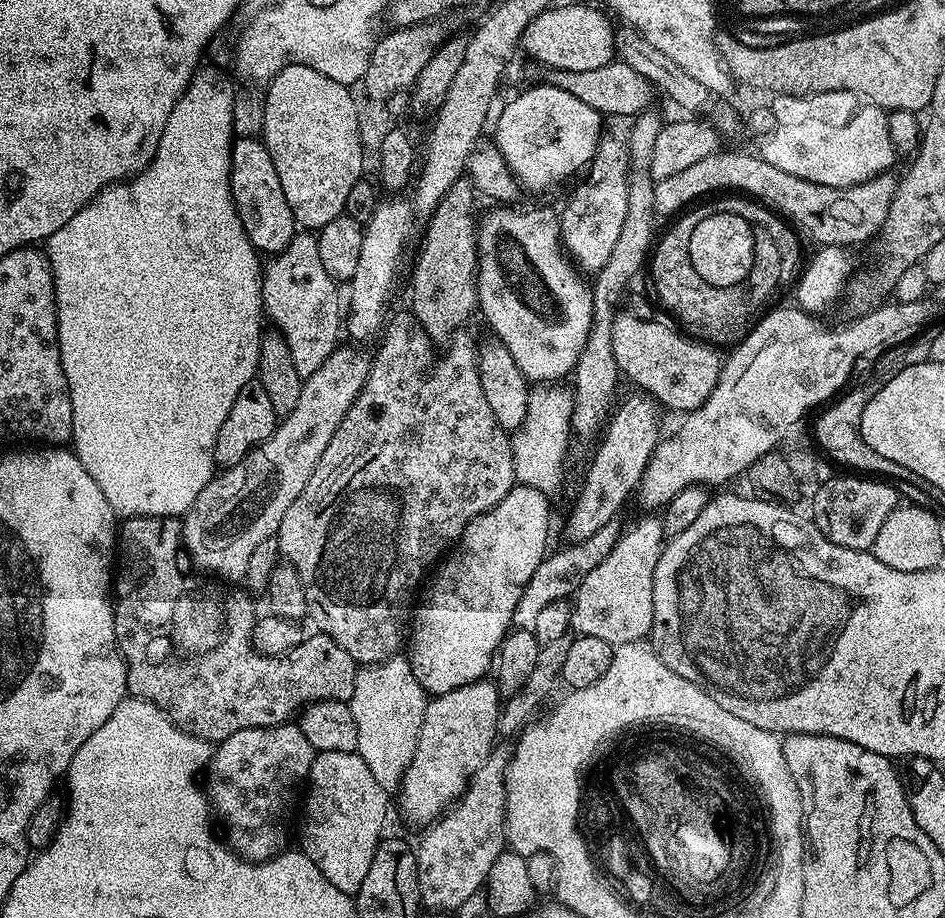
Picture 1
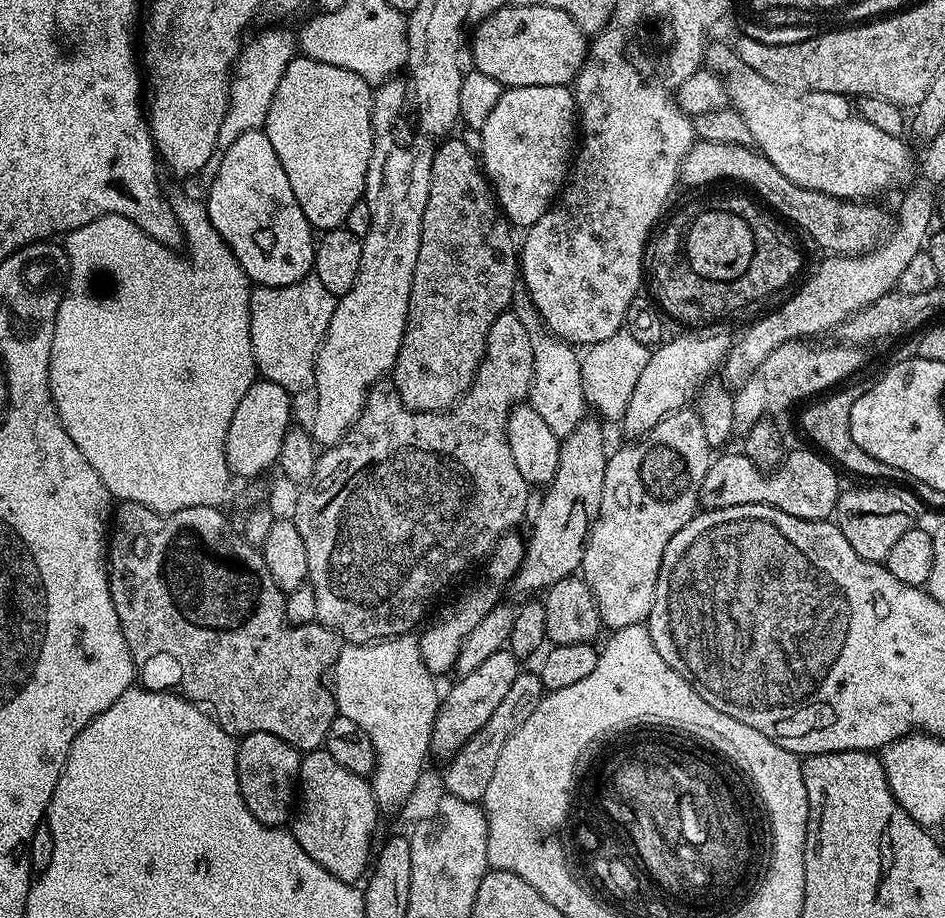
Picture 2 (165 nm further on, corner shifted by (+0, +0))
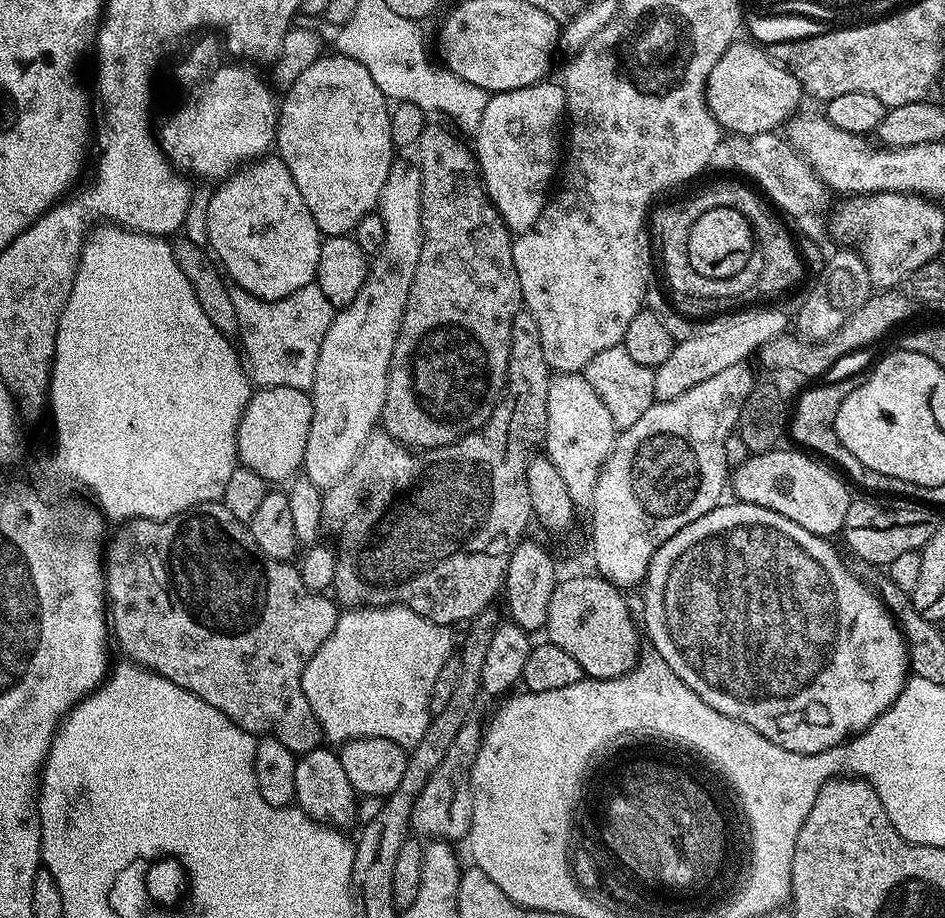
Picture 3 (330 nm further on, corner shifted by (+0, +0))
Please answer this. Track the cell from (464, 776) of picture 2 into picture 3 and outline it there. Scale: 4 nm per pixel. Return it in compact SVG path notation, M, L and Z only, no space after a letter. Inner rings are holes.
M467 722L455 735L450 750L433 776L422 786L413 807L411 827L421 832L424 838L435 838L449 842L463 841L470 830L472 821L472 767L480 749L481 725Z

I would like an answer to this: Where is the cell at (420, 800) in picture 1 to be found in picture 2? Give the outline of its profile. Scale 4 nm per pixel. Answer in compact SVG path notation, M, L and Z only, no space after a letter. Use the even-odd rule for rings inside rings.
M501 650L490 654L482 666L471 671L466 676L459 677L456 684L449 690L447 696L441 699L440 707L437 708L434 726L432 728L431 755L451 758L465 742L478 732L490 720L506 696L514 678L520 675L521 661L507 650Z

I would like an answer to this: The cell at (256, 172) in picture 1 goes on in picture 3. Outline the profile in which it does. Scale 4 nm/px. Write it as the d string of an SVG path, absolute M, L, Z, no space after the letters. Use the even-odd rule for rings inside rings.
M269 154L257 159L217 188L220 189L215 189L209 198L207 247L218 257L223 275L235 287L254 294L254 298L281 300L315 281L322 237L314 222L314 214L306 210L306 202L302 202L302 194L298 194L298 186L294 186L294 178L279 155Z

